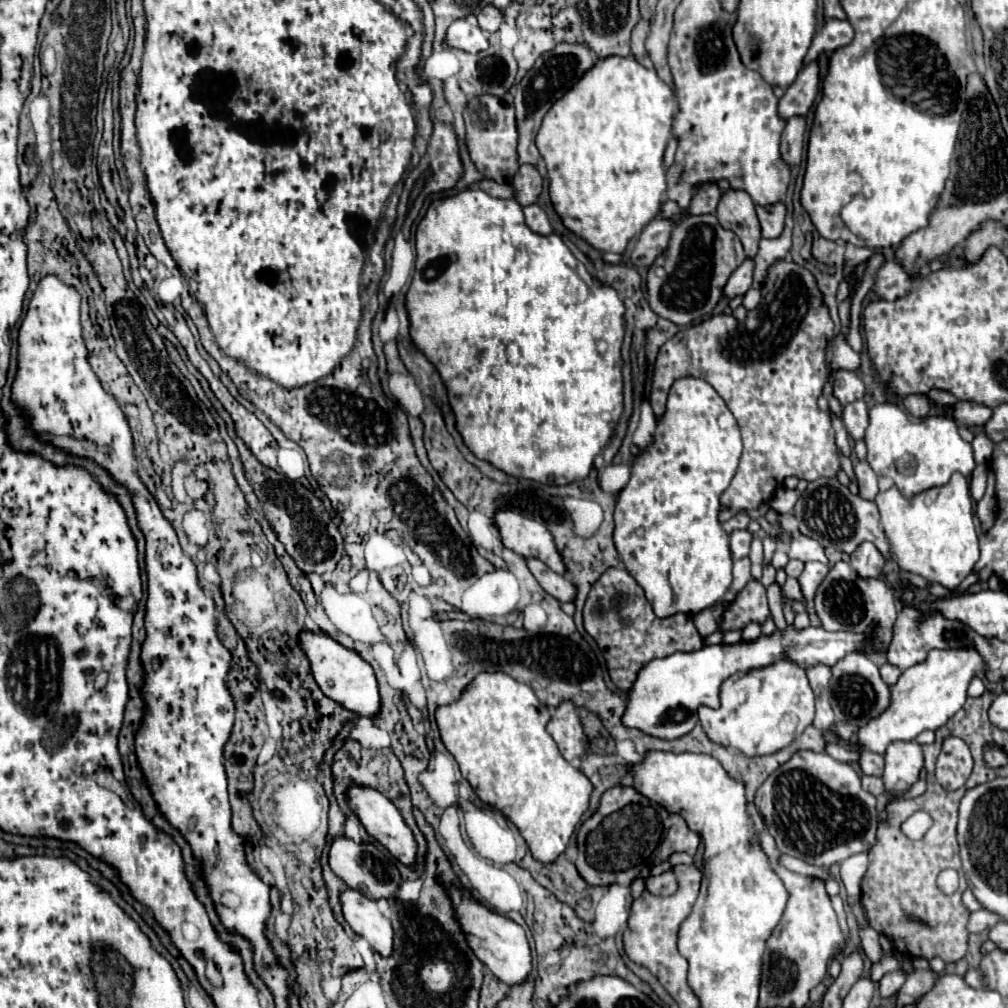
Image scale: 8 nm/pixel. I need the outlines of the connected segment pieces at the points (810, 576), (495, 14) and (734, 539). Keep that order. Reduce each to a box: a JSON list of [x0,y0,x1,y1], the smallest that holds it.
[[798,561,830,625],[478,5,504,33],[730,531,752,559]]

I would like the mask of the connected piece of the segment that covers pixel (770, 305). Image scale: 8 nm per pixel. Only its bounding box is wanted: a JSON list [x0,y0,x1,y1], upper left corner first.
[650,261,842,511]

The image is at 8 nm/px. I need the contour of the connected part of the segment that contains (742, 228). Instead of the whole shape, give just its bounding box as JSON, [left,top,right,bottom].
[716,191,762,257]

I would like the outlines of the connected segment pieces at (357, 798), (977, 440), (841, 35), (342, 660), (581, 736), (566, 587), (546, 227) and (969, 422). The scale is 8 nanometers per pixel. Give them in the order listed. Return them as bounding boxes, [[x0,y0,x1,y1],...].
[[348,787,418,869],[972,431,994,463],[804,19,854,63],[300,631,380,719],[548,701,588,761],[528,559,576,603],[524,203,552,235],[946,401,992,427]]

